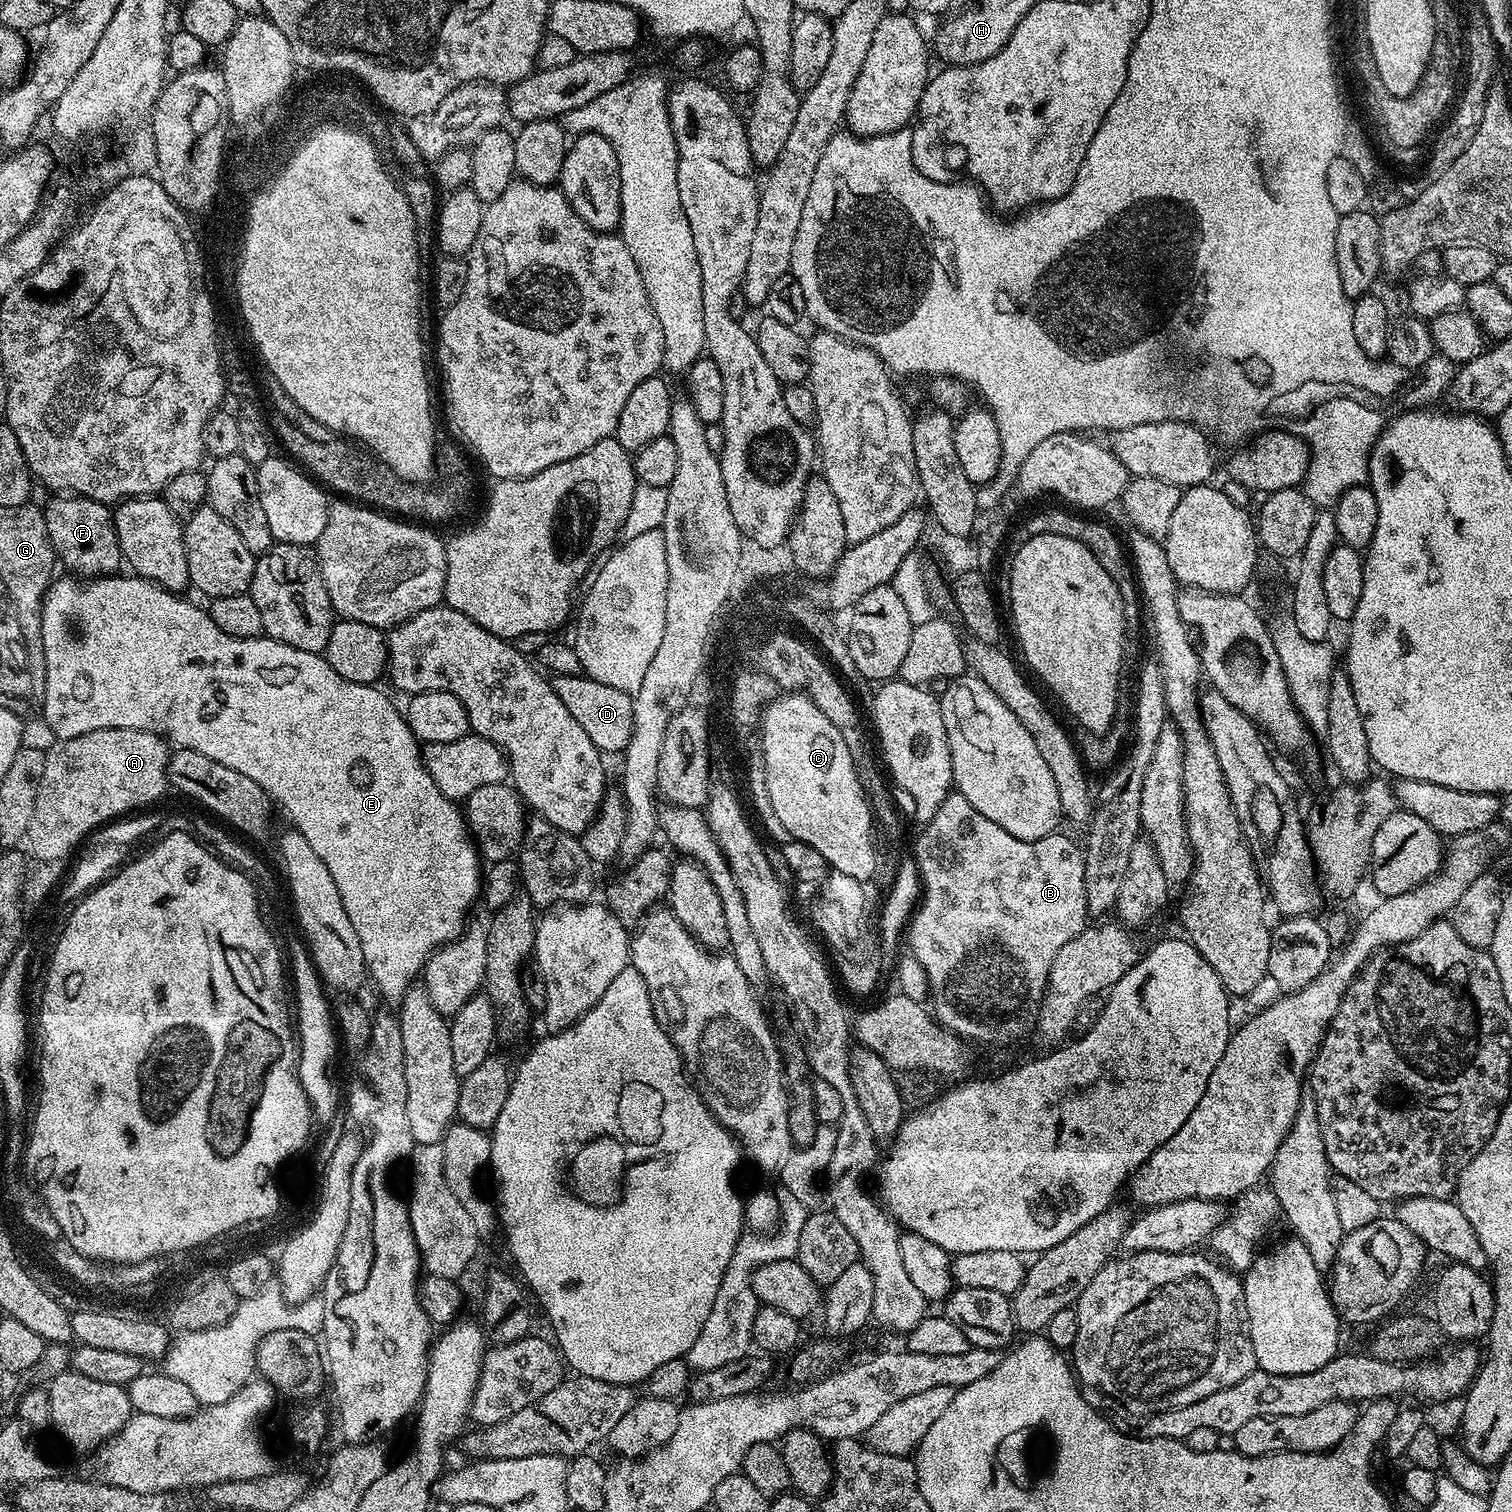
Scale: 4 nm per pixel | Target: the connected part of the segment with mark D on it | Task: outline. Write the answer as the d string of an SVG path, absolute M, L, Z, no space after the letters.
M587 674L557 676L551 683L558 698L562 698L562 706L566 706L566 710L570 710L570 714L574 714L578 726L582 726L582 730L586 730L590 742L594 742L594 746L600 753L623 753L634 730L634 706L629 693L614 690L614 686L605 686L603 682L594 682Z

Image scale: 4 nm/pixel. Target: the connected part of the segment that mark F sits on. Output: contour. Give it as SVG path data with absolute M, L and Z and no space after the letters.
M56 494L49 504L43 505L46 518L46 534L50 534L50 546L54 546L57 561L69 568L76 578L111 576L122 568L120 543L112 521L114 512L102 502L94 502L85 496Z

